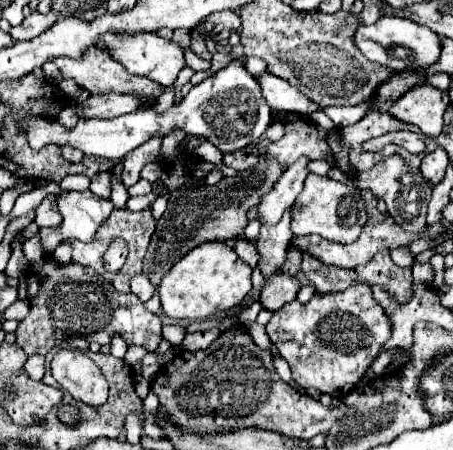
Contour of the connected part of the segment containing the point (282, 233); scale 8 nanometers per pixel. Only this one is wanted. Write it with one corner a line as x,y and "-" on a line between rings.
288,210
284,214
284,220
280,220
274,226
266,226
266,234
259,235
255,242
260,254
258,268
262,270
264,278
270,278
282,270
290,240
292,232
290,232
290,210

